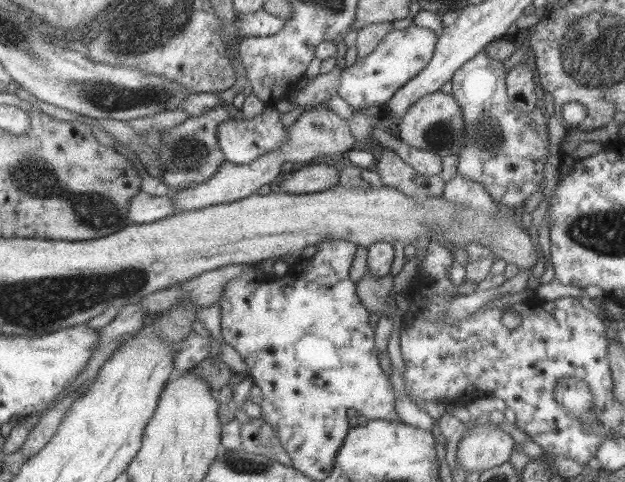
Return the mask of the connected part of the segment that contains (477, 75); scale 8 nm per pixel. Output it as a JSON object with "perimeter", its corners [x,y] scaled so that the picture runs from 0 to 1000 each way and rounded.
{"perimeter":[[[768,102],[755,122],[726,147],[723,193],[738,224],[741,309],[730,320],[730,361],[774,386],[790,421],[826,432],[859,392],[869,371],[877,324],[875,239],[856,222],[848,237],[832,237],[808,189],[806,131]]]}

